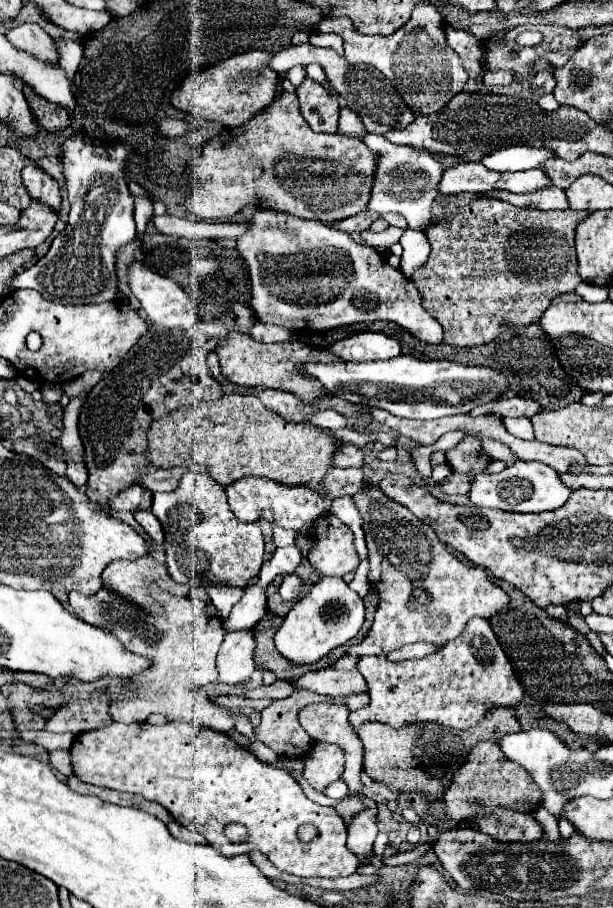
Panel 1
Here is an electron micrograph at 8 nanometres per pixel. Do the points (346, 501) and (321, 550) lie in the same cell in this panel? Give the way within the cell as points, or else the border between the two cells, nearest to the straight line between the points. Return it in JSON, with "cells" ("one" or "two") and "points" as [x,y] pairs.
{"cells":"two","points":[[330,511],[332,515],[337,516],[343,524],[346,524],[351,529],[355,552],[357,552],[360,561]]}

